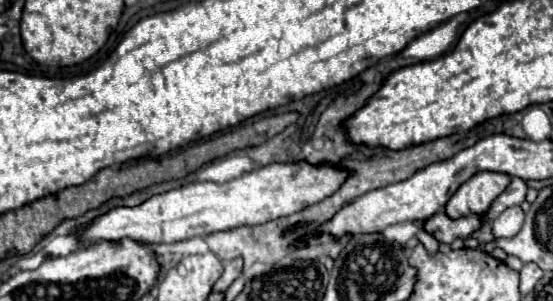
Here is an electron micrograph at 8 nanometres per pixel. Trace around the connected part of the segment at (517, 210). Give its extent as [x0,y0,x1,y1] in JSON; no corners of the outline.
[492,206,524,238]

